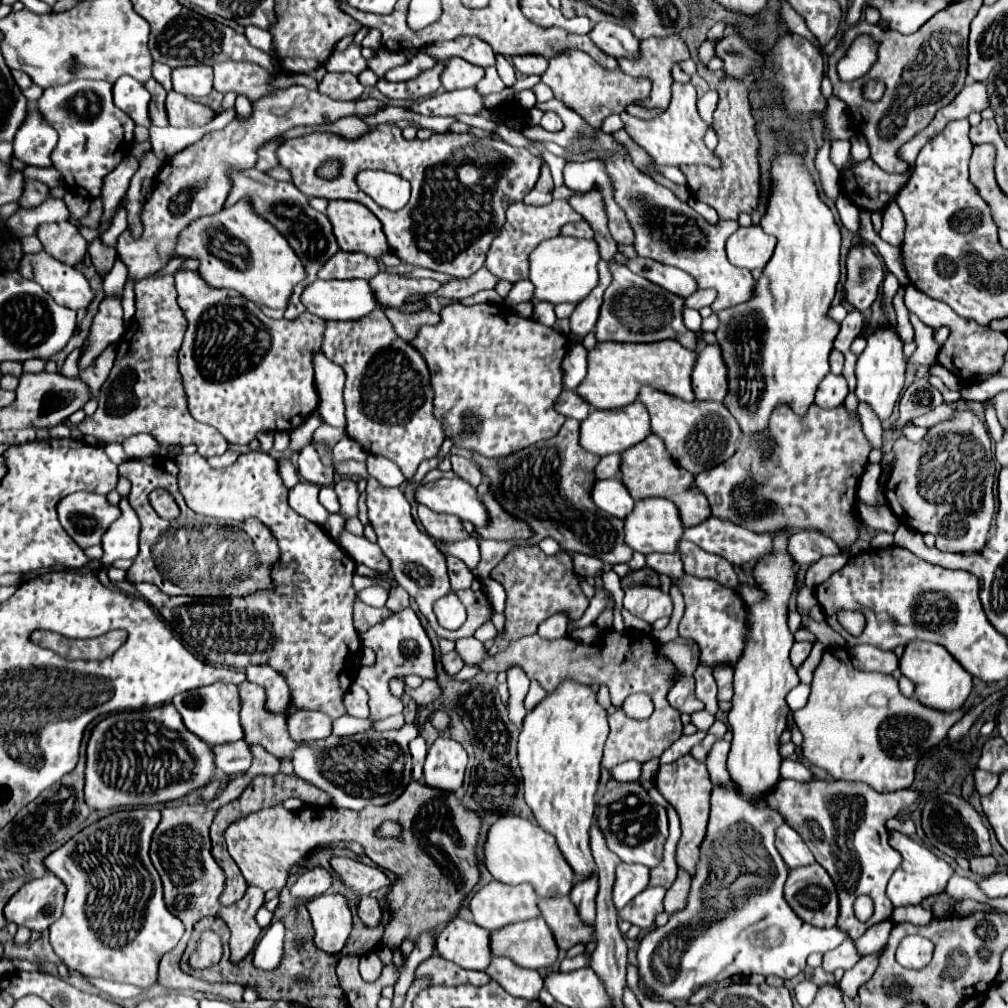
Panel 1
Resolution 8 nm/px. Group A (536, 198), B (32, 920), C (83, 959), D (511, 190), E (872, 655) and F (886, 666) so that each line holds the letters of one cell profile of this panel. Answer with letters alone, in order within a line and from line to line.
A
B
C
D
E F

